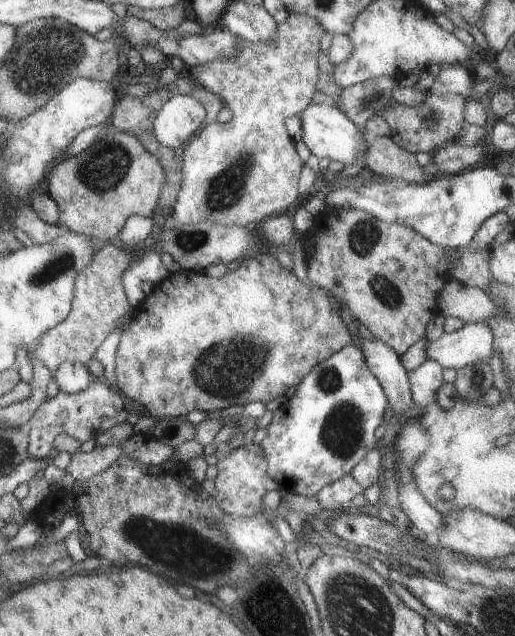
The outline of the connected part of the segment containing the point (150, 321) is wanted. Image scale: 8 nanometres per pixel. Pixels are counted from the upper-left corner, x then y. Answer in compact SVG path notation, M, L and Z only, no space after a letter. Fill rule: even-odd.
M270 249L257 252L255 257L239 261L237 269L226 272L221 277L207 276L203 271L175 271L175 273L168 274L165 279L155 284L151 291L133 307L130 320L123 329L116 347L113 369L115 382L113 386L131 401L143 405L147 409L147 413L156 419L180 418L186 416L193 409L205 411L205 413L215 411L215 409L219 411L219 409L225 409L225 407L231 407L231 405L245 405L251 401L259 401L259 403L267 406L273 406L283 398L283 393L289 387L294 388L309 373L309 369L353 341L345 323L341 321L339 311L335 309L335 305L339 305L339 303L341 304L341 301L335 299L333 294L329 295L325 289L321 289L321 287L317 287L311 282L301 283L293 275L293 272L287 273L277 263L277 259L270 252Z

